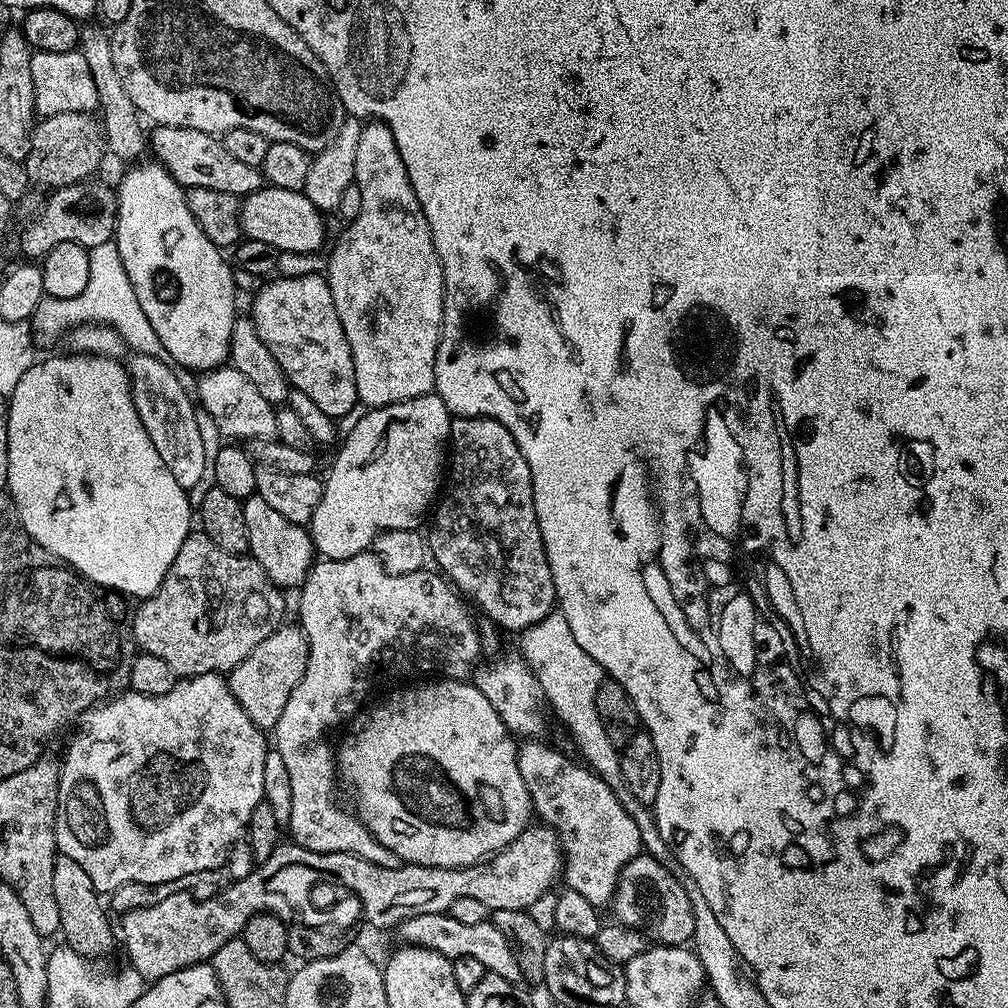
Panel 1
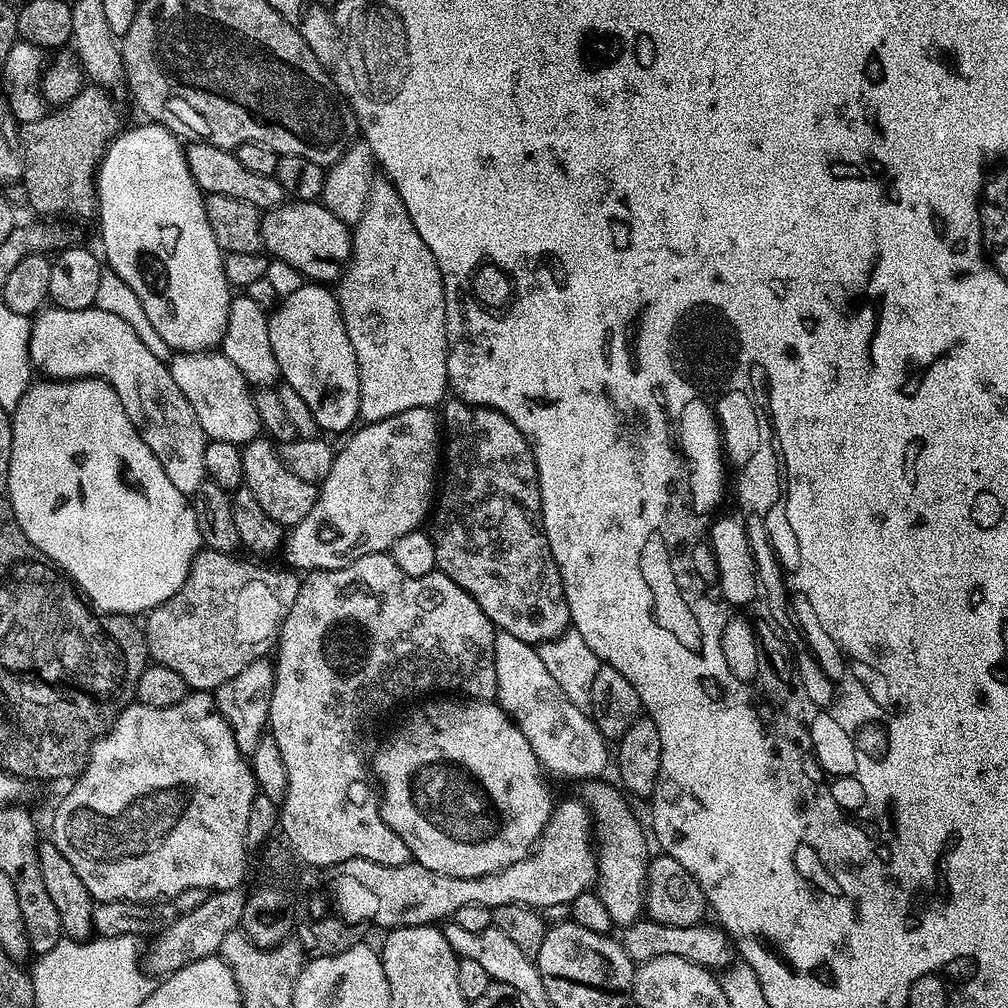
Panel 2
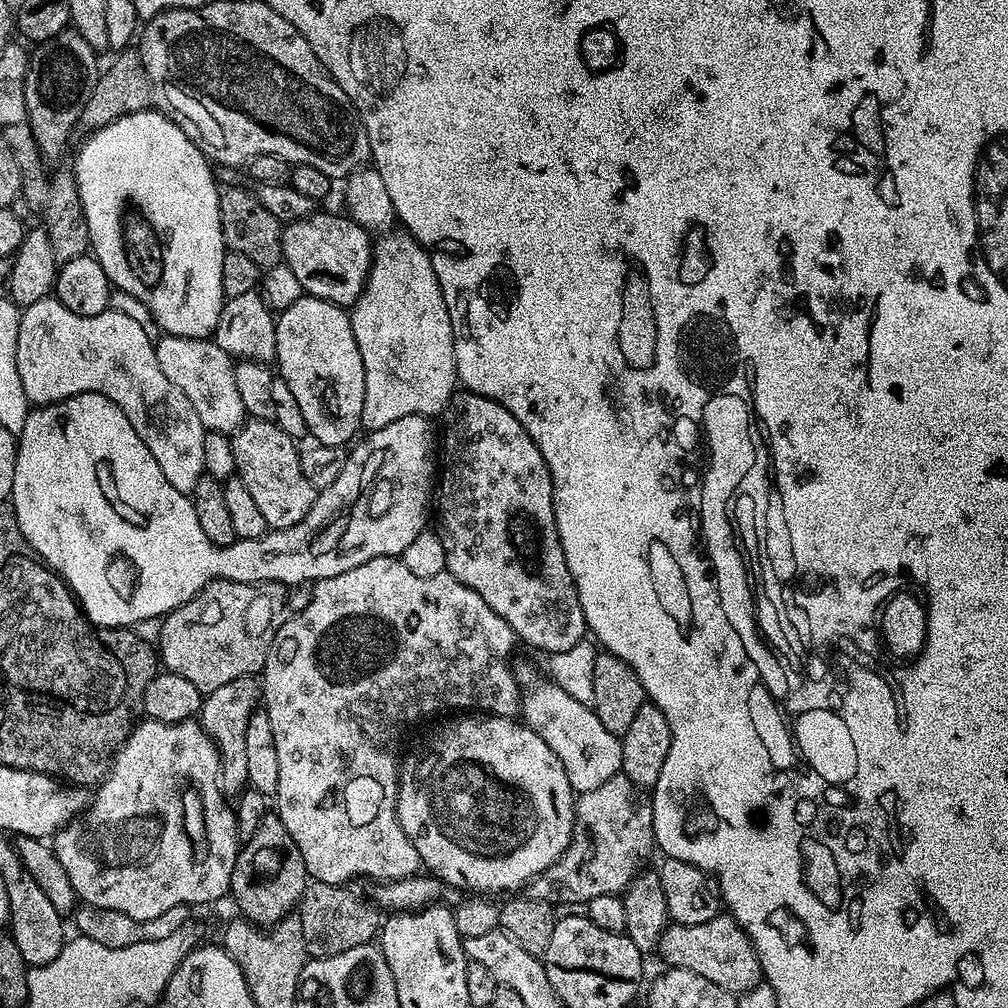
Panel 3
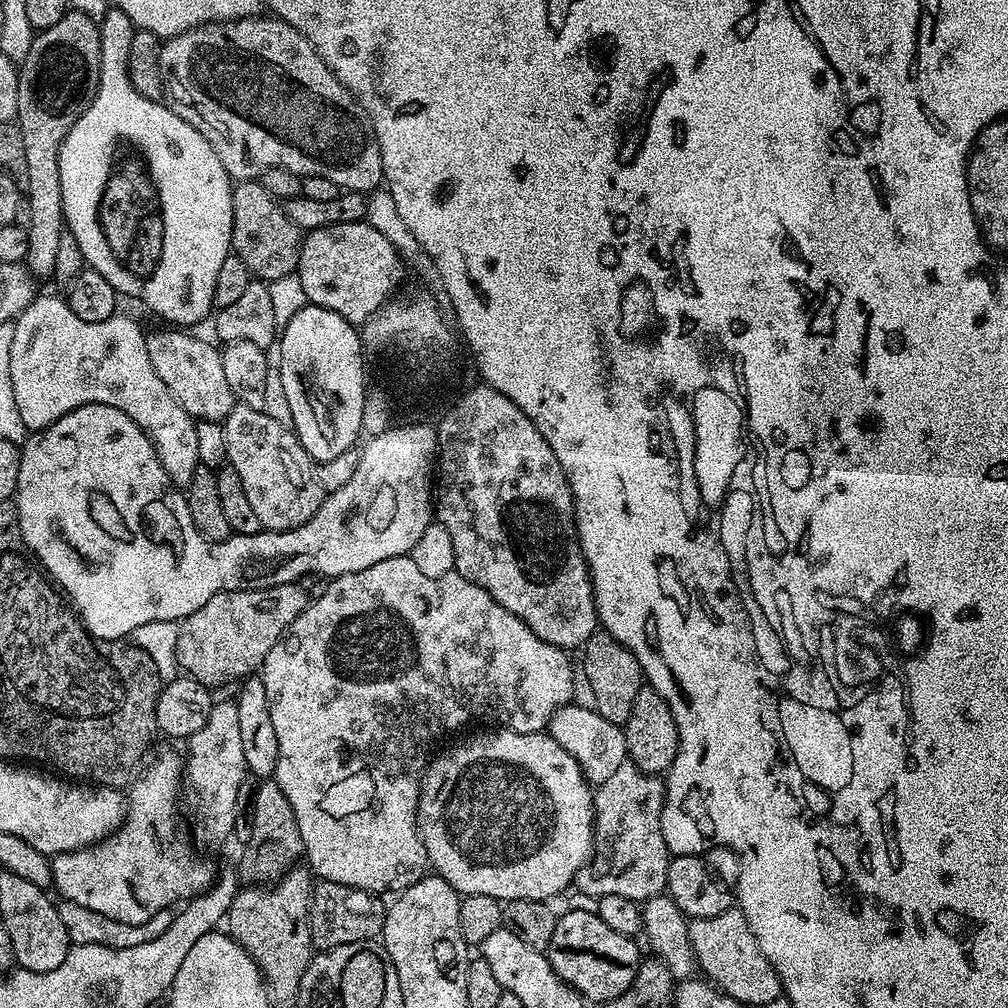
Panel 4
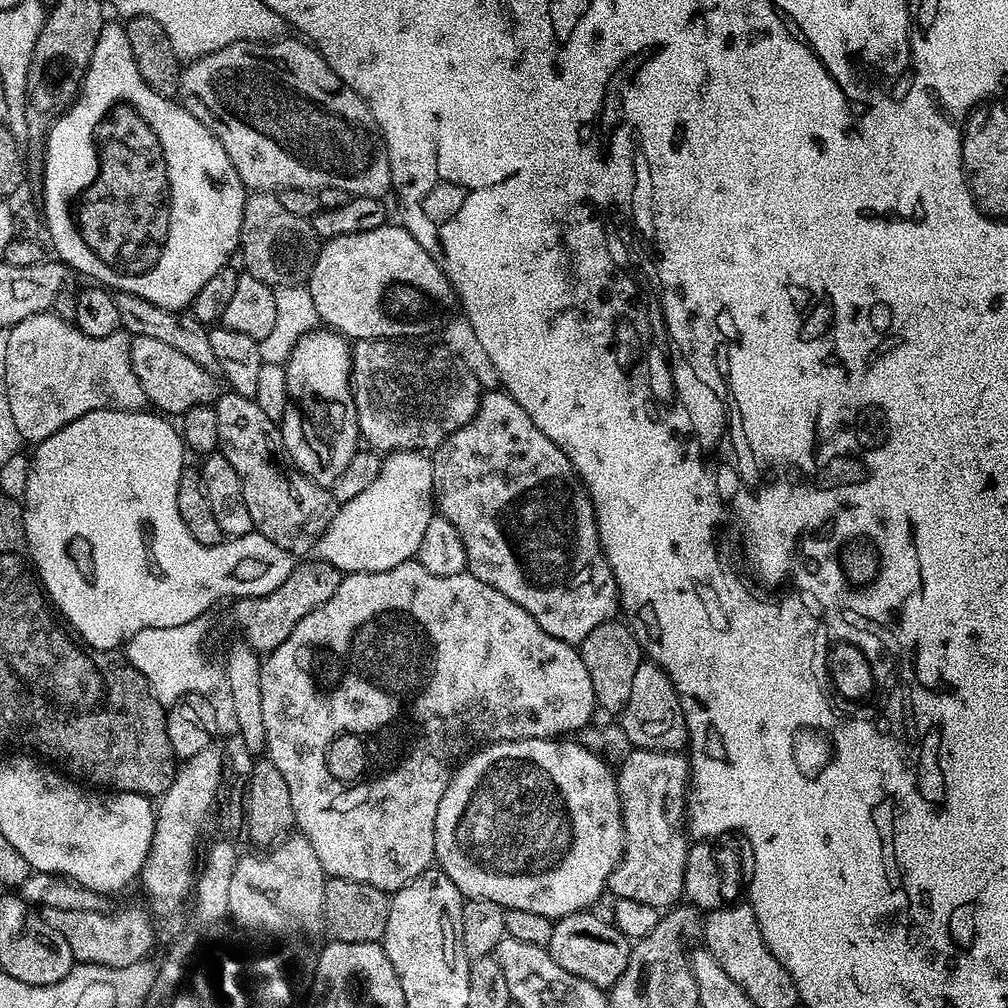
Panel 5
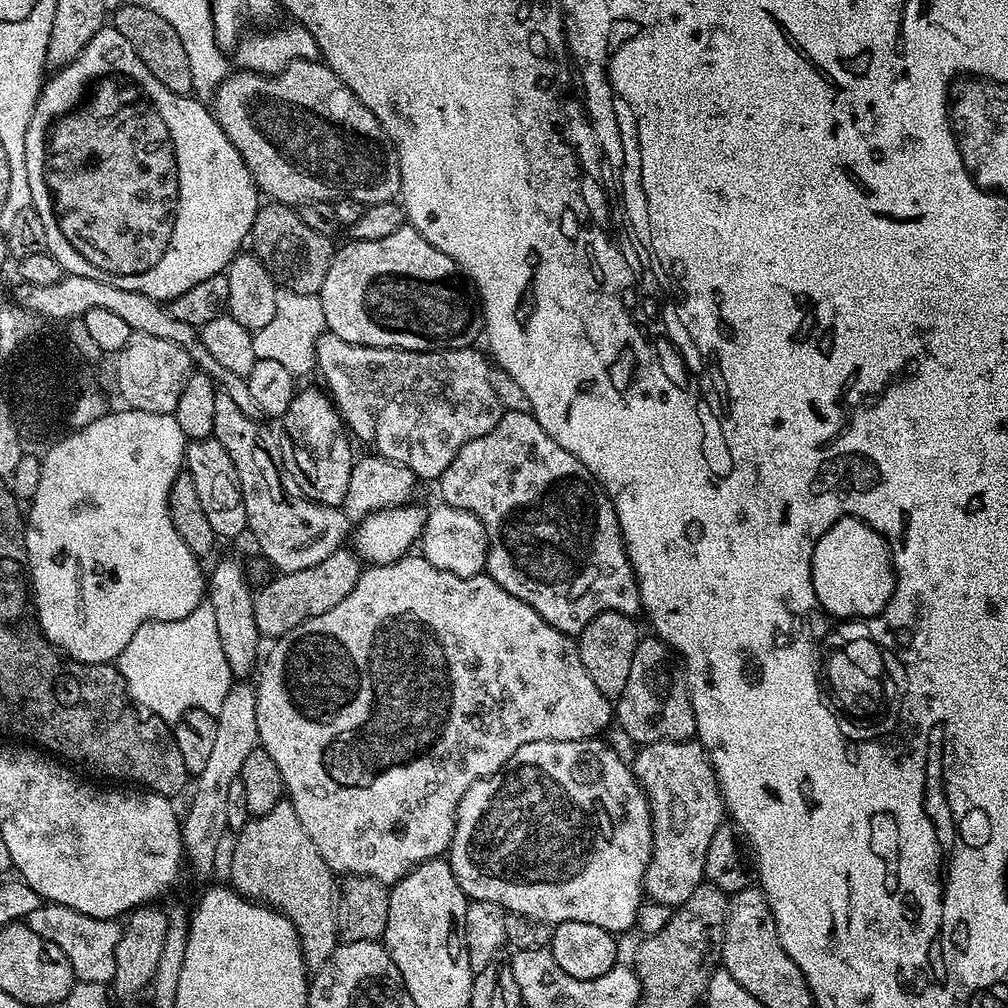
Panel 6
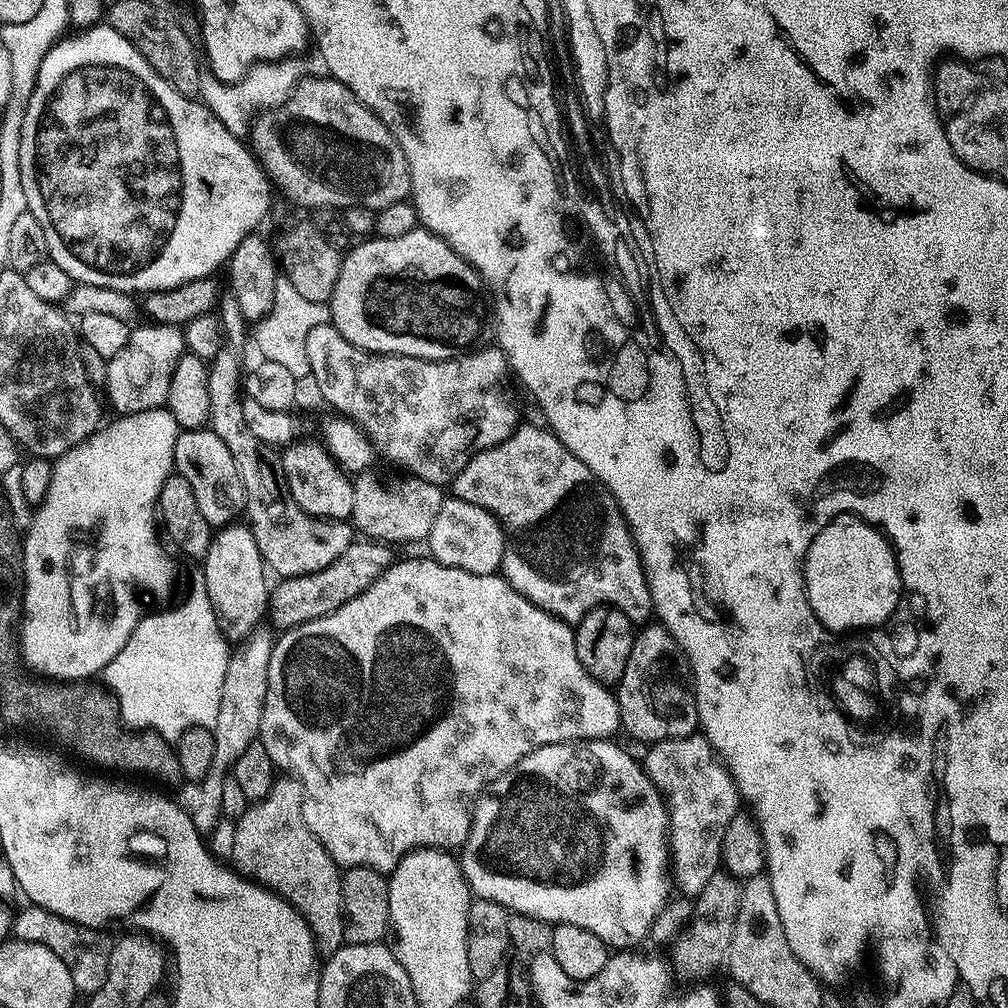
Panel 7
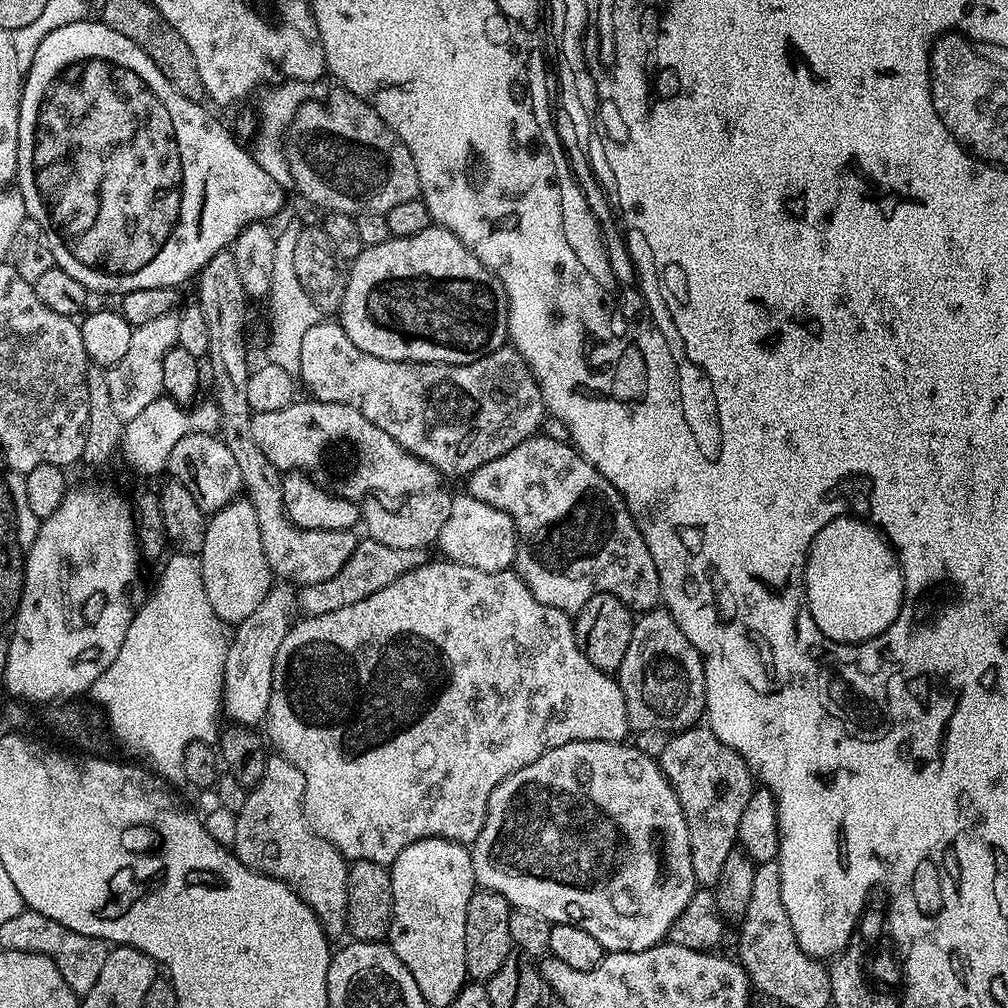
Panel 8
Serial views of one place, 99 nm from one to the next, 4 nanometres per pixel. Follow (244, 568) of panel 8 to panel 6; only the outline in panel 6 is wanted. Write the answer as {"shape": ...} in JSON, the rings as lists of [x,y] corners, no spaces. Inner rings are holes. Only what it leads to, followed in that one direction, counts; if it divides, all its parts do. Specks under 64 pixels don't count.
{"shape":[[[220,560],[213,566],[212,572],[210,568],[210,575],[206,580],[206,600],[214,606],[214,619],[218,621],[218,638],[222,638],[222,654],[226,654],[226,662],[236,678],[248,678],[246,676],[252,671],[253,675],[262,656],[262,637],[258,622],[254,622],[253,595],[254,588],[248,585],[244,568],[238,561]]]}

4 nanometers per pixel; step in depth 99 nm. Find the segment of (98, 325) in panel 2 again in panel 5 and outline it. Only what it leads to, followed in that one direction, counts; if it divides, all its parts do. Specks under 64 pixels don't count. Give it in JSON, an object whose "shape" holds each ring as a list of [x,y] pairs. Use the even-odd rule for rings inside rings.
{"shape":[[[49,310],[38,314],[30,314],[30,318],[22,318],[22,322],[18,322],[12,328],[7,329],[6,402],[10,402],[10,415],[14,417],[14,426],[18,426],[21,441],[28,443],[29,440],[29,445],[32,446],[41,444],[46,438],[50,438],[50,434],[62,430],[62,426],[82,418],[82,414],[90,414],[94,410],[102,410],[103,408],[113,408],[119,412],[138,412],[149,407],[146,390],[142,390],[142,382],[138,382],[138,374],[134,374],[134,366],[130,362],[130,346],[132,342],[127,332],[121,330],[110,334],[106,338],[90,338],[90,334],[86,334],[81,328],[76,327],[71,319],[63,320],[62,317],[55,316],[54,313],[55,311]]]}

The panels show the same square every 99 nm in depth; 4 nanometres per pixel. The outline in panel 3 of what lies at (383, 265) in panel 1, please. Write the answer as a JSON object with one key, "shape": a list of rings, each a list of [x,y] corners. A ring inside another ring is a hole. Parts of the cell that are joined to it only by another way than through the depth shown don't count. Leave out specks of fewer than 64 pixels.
{"shape":[[[388,230],[381,240],[375,241],[372,265],[364,283],[364,289],[355,304],[351,305],[354,342],[358,342],[358,354],[362,354],[364,367],[364,401],[362,402],[361,429],[365,433],[382,430],[390,422],[407,416],[436,418],[447,409],[458,388],[456,354],[450,314],[446,310],[446,298],[434,274],[434,266],[428,249],[424,248],[407,230]]]}

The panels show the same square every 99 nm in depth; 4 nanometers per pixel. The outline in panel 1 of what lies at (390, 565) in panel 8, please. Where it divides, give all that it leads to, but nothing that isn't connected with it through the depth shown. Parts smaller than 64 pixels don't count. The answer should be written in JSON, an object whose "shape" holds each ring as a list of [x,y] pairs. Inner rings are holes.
{"shape":[[[193,530],[186,542],[182,542],[182,550],[178,550],[178,558],[174,558],[162,586],[158,586],[153,596],[143,597],[139,601],[140,609],[135,609],[132,625],[137,649],[154,654],[154,658],[162,658],[177,678],[211,672],[227,674],[237,668],[242,658],[246,658],[262,638],[274,634],[274,630],[285,623],[284,596],[282,589],[251,555],[226,554],[222,546],[210,542],[205,532]]]}

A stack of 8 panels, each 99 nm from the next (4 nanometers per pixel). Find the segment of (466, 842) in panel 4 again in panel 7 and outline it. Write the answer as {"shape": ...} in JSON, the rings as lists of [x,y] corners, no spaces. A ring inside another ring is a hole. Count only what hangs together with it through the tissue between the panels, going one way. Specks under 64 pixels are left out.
{"shape":[[[577,740],[570,744],[551,744],[542,746],[522,762],[518,762],[515,769],[504,772],[493,784],[488,785],[486,791],[477,799],[472,814],[472,836],[488,836],[481,846],[480,852],[469,847],[468,861],[463,861],[464,876],[468,879],[469,889],[481,900],[495,900],[502,907],[521,916],[533,916],[539,920],[546,920],[549,924],[569,924],[578,926],[599,938],[605,946],[612,950],[635,949],[642,940],[649,937],[652,929],[653,917],[669,903],[668,884],[670,888],[670,813],[665,797],[653,780],[646,778],[643,763],[635,760],[630,753],[618,745],[606,740]]]}

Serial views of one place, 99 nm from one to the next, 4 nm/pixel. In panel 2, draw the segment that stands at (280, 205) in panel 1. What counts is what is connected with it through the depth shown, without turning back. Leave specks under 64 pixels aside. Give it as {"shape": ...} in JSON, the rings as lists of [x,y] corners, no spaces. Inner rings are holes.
{"shape":[[[285,202],[261,215],[263,251],[294,266],[309,281],[325,286],[339,281],[352,259],[352,232],[320,202]]]}

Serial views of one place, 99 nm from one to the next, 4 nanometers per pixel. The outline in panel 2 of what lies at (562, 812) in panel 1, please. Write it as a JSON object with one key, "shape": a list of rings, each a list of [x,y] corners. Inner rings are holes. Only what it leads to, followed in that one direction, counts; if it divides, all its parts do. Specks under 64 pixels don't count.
{"shape":[[[589,779],[583,785],[582,799],[592,814],[598,829],[598,893],[606,906],[613,925],[617,929],[629,928],[645,915],[644,885],[648,882],[650,851],[646,828],[627,804],[625,793],[615,783],[603,784],[604,780]]]}

